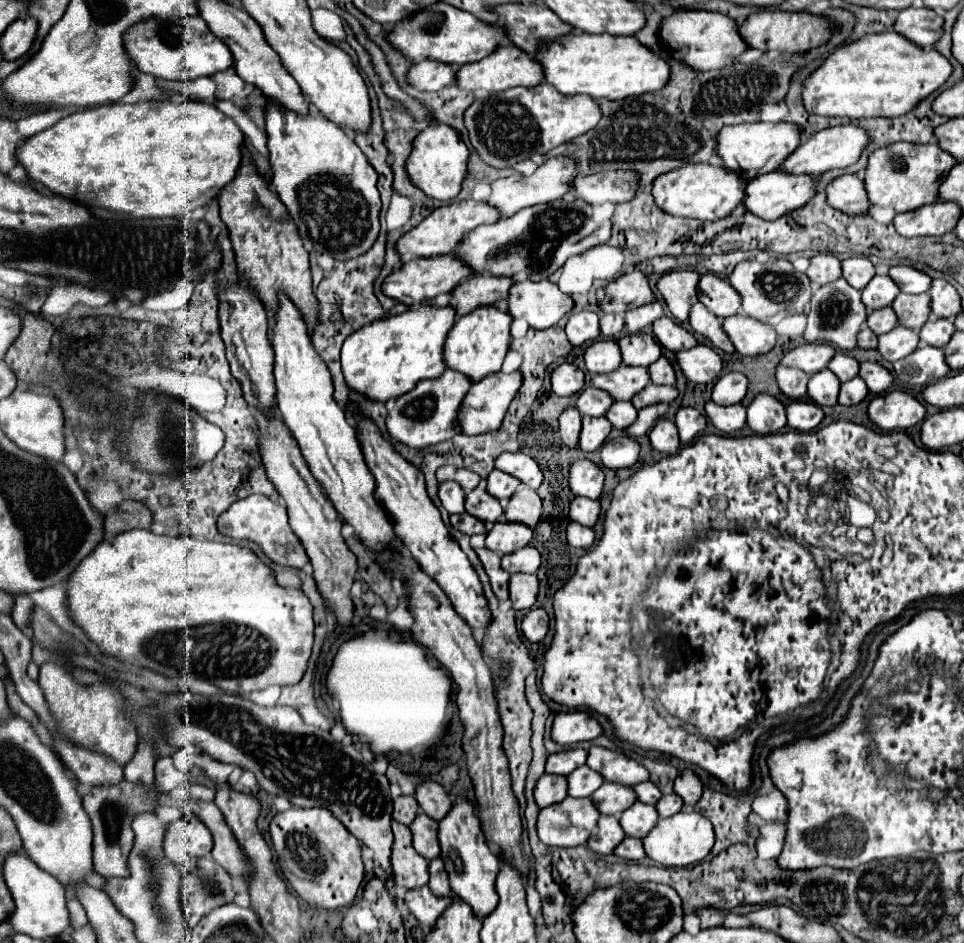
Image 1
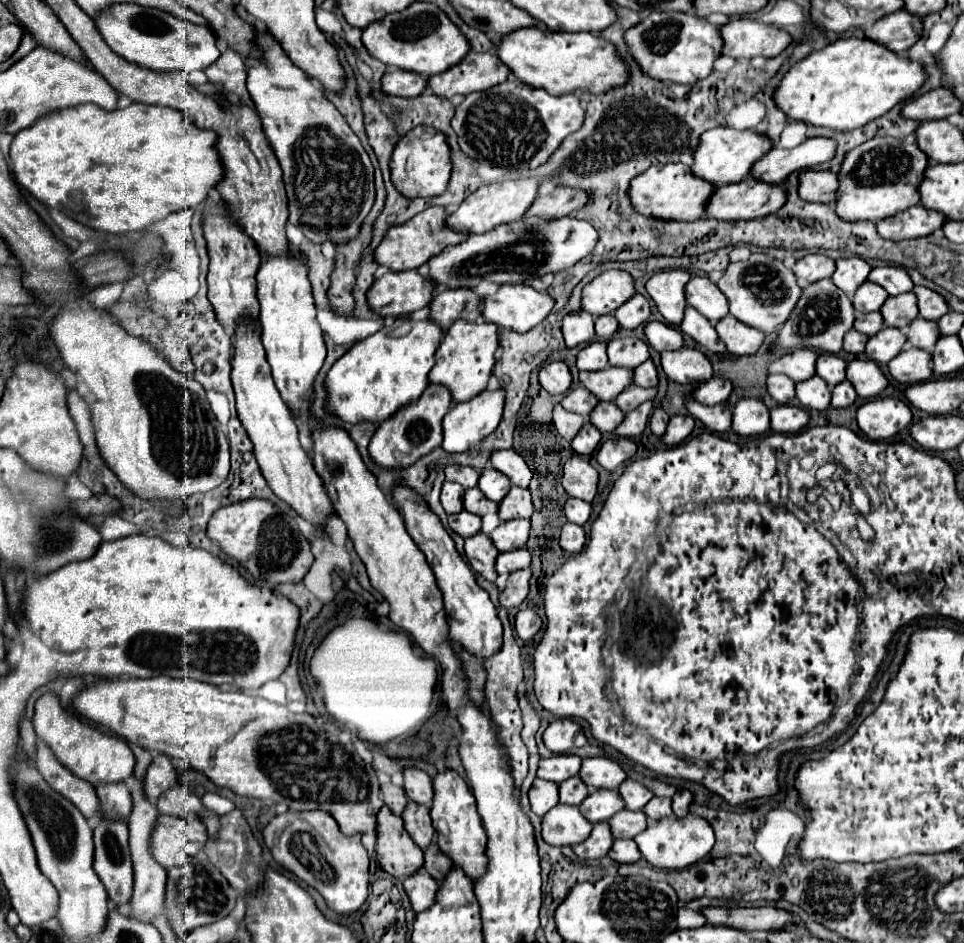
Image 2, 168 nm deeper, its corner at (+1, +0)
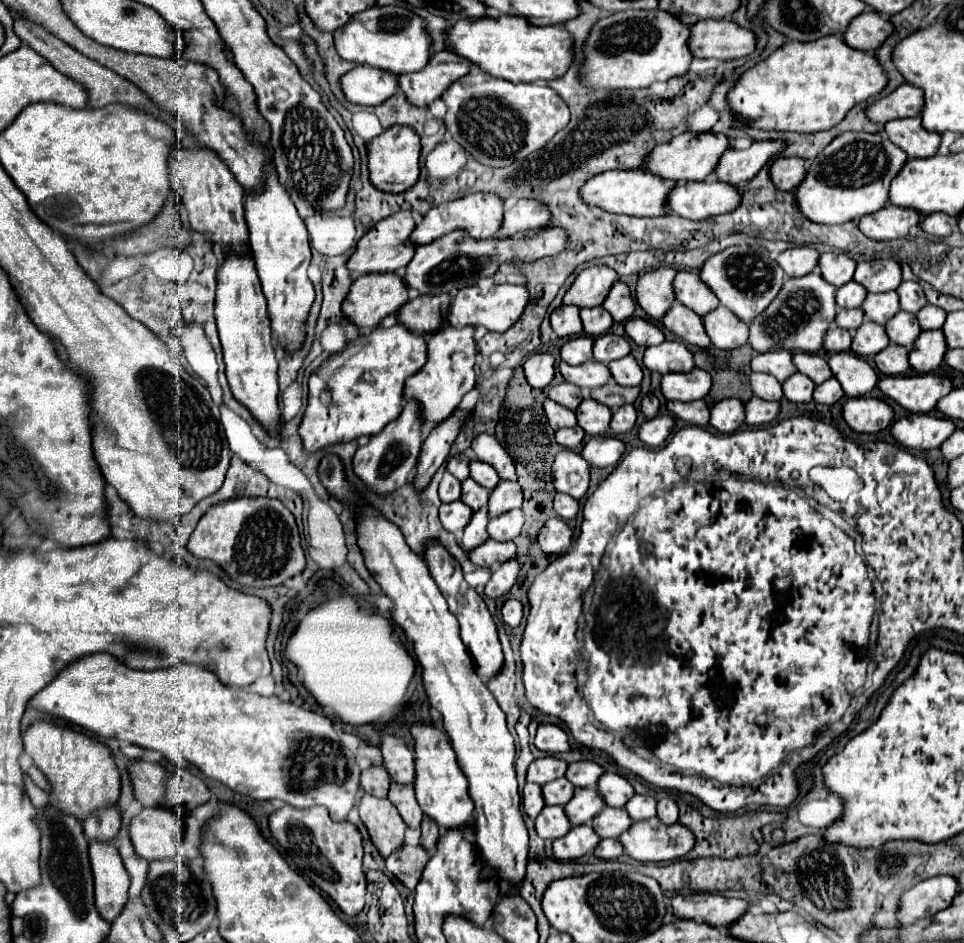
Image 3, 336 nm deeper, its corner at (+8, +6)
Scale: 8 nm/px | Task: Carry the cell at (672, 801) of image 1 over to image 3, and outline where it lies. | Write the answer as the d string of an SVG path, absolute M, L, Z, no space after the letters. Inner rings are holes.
M632 796L624 810L628 812L628 816L632 818L632 822L640 822L640 820L648 820L656 816L656 800L652 796Z

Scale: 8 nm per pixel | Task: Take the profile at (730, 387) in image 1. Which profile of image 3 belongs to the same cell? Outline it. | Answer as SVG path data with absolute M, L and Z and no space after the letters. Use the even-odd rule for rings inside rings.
M694 368L684 374L668 372L660 380L660 390L662 390L664 398L666 400L680 400L680 402L704 398L708 394L710 386L712 386L710 374L700 368Z

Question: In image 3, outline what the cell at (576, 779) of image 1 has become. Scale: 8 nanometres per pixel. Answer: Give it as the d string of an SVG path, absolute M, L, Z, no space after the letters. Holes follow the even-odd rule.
M560 778L560 780L552 780L548 784L542 786L542 796L544 796L544 802L546 806L564 806L570 798L572 798L572 784L568 784L566 778Z

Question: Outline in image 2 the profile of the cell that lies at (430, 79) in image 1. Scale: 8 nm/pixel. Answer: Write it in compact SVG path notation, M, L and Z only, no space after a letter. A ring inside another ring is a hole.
M389 68L387 74L383 76L383 92L393 94L393 96L419 96L427 90L427 78L421 74L409 72L409 70L399 70L399 68Z

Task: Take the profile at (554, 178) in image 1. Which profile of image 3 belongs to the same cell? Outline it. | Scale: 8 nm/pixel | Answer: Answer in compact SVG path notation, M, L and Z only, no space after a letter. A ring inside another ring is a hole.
M468 194L464 198L444 202L436 208L432 208L430 212L426 212L424 218L420 220L420 224L416 224L414 232L410 234L410 242L414 246L424 246L424 244L430 244L432 240L446 236L448 232L454 232L454 230L464 230L474 240L486 240L486 238L494 238L494 234L500 228L500 220L502 220L500 198L490 196L490 194Z

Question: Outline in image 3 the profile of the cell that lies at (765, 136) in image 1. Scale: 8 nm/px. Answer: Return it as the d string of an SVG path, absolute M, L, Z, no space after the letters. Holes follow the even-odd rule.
M684 132L680 136L674 136L672 142L654 146L642 160L640 168L664 180L674 180L674 182L696 182L698 180L700 182L712 174L712 168L718 164L720 156L728 148L730 148L728 138L724 134L708 132L704 136L692 136L690 132Z

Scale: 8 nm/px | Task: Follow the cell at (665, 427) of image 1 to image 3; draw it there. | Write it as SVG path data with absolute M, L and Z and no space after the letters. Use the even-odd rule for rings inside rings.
M646 394L646 396L642 398L640 410L642 410L642 414L644 414L646 418L654 418L654 416L658 414L658 408L660 408L660 402L658 402L658 398L656 398L654 394Z

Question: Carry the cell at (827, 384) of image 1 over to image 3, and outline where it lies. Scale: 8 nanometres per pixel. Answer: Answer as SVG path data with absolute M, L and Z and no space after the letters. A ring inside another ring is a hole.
M796 372L792 374L784 384L784 398L788 398L790 402L810 402L812 400L812 392L814 392L814 382L808 380L804 374Z

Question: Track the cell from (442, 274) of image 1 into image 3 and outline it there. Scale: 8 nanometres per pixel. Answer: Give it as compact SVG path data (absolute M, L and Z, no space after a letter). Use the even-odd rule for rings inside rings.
M398 274L358 276L342 302L342 312L348 322L370 330L384 316L398 312L406 300L408 288L404 288L404 280Z

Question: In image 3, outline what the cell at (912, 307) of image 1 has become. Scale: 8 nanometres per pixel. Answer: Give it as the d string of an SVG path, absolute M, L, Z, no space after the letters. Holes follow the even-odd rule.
M882 292L882 294L868 294L864 304L864 318L884 326L898 310L898 294L896 292Z

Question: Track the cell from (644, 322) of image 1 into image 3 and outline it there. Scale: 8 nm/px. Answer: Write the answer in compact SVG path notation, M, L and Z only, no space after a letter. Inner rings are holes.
M616 282L610 288L602 306L612 314L614 322L624 322L626 318L630 318L632 312L634 312L634 302L632 302L628 286L622 284L622 282Z

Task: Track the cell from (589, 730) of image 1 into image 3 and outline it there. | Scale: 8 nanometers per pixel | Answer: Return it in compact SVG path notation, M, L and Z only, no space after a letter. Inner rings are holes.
M554 724L538 726L534 746L542 752L548 752L548 754L558 754L558 752L568 752L570 750L566 732L562 728L554 726Z

